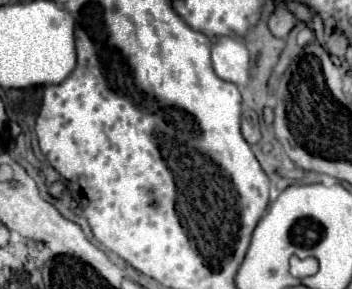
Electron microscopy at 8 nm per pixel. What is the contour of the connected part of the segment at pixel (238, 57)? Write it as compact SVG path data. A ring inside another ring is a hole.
M219 38L211 50L213 68L219 78L245 86L249 82L249 52L241 40Z

